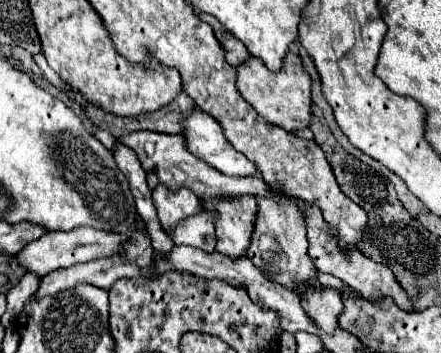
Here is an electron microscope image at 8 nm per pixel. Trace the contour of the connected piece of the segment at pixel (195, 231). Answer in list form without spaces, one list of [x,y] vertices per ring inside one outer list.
[[[201,210],[197,216],[185,218],[177,230],[171,234],[173,242],[179,244],[187,244],[193,248],[199,248],[203,252],[215,252],[215,212],[209,210]]]

